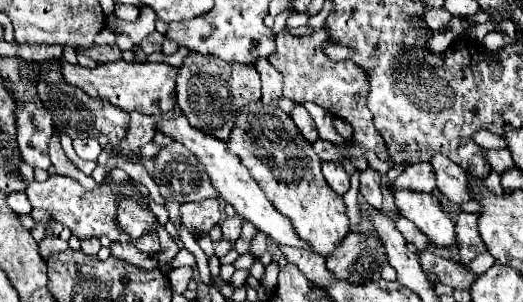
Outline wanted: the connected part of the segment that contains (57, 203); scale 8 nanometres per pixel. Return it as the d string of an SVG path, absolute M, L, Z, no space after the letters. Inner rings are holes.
M50 176L48 180L44 182L30 182L28 188L26 188L26 196L32 204L32 208L42 208L42 210L48 210L58 222L66 224L80 240L82 238L92 238L92 236L108 236L112 242L130 242L134 244L140 252L144 254L156 254L158 252L158 236L154 236L154 232L148 232L144 234L142 238L130 238L128 234L124 234L120 228L118 228L118 222L114 220L114 214L116 214L116 194L124 194L124 196L134 196L140 200L142 206L148 206L146 200L142 200L142 196L132 188L132 186L118 186L118 184L112 184L108 180L108 176L104 178L102 186L88 192L84 190L76 180L72 178L66 178L66 176Z

